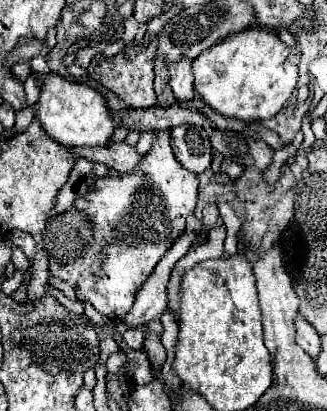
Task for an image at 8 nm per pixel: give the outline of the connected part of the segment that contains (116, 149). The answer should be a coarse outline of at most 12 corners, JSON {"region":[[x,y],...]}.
{"region":[[126,142],[68,148],[114,170],[134,170],[140,154]]}

